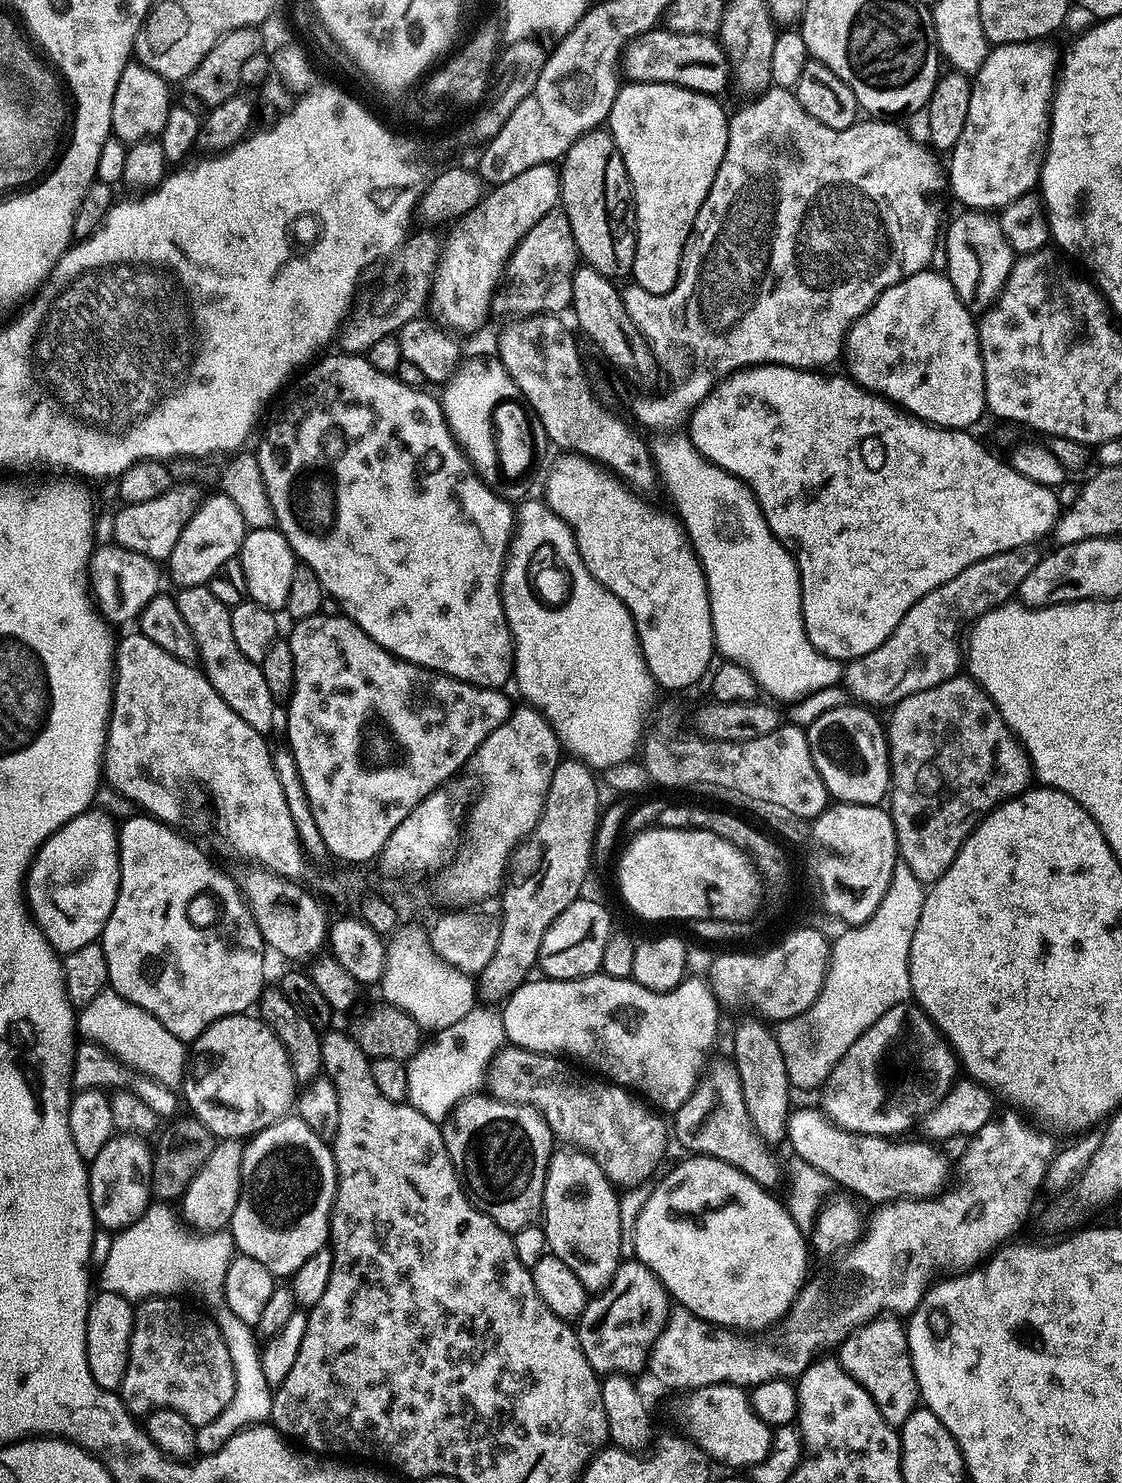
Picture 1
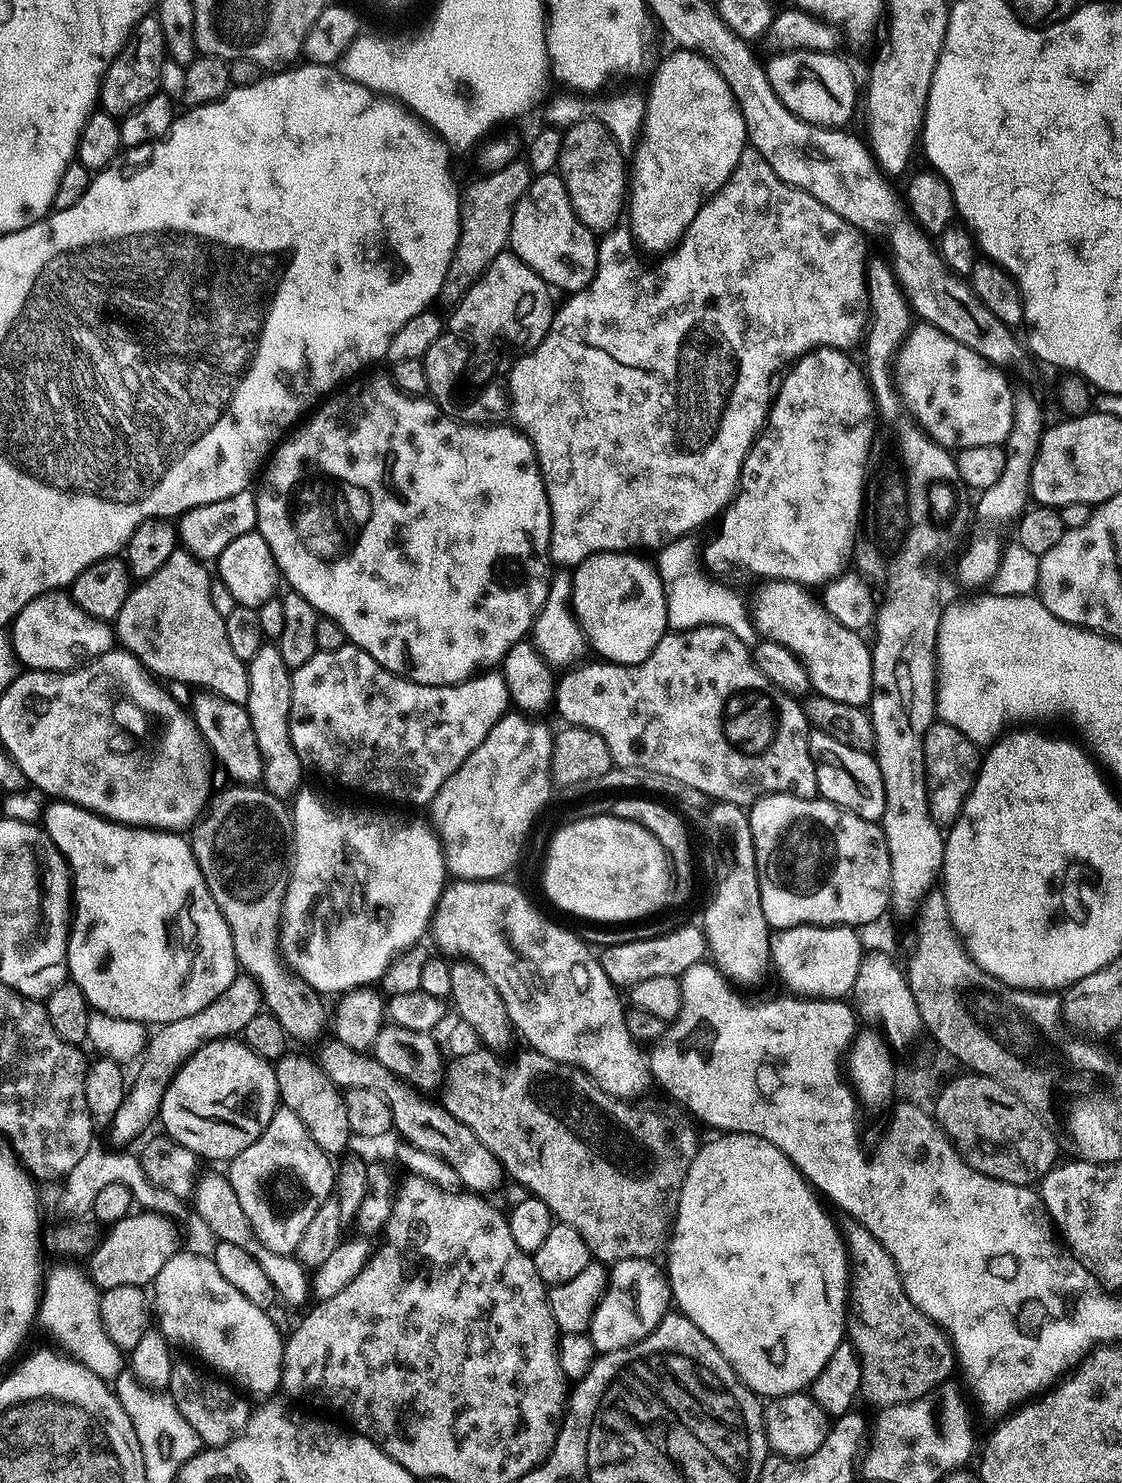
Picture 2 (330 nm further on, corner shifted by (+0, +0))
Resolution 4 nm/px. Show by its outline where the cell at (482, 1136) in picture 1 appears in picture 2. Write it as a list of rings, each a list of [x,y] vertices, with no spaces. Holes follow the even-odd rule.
[[[335,1039],[324,1048],[324,1053],[318,1056],[318,1063],[324,1073],[336,1083],[337,1088],[376,1088],[399,1111],[394,1116],[394,1128],[405,1136],[407,1143],[413,1148],[421,1148],[427,1152],[437,1152],[442,1159],[458,1174],[460,1184],[473,1194],[489,1194],[506,1180],[504,1165],[482,1144],[479,1138],[458,1118],[454,1118],[444,1109],[443,1103],[431,1104],[423,1100],[421,1093],[407,1082],[398,1082],[398,1078],[382,1062],[378,1062],[375,1055],[356,1051]]]

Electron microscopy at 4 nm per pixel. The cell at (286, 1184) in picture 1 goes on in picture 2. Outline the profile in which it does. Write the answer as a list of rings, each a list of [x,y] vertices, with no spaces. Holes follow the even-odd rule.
[[[280,1106],[270,1118],[264,1133],[227,1165],[226,1175],[234,1186],[234,1194],[238,1194],[238,1202],[242,1202],[243,1213],[246,1214],[254,1234],[265,1247],[283,1256],[295,1253],[302,1234],[306,1233],[306,1228],[310,1226],[315,1214],[333,1195],[334,1164],[328,1160],[331,1160],[329,1153],[322,1151],[314,1142],[314,1138],[310,1138],[298,1114],[294,1114],[294,1110]]]

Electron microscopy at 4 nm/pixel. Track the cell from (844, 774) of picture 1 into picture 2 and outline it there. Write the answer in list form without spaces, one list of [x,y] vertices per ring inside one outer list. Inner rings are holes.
[[[813,731],[808,738],[812,761],[816,764],[816,791],[825,800],[858,814],[858,818],[883,821],[886,810],[886,790],[882,770],[872,752],[854,750],[824,732]]]

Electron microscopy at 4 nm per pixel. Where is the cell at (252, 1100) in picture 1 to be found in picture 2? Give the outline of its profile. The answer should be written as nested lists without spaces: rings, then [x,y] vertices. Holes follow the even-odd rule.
[[[240,1038],[211,1040],[202,1046],[182,1067],[162,1098],[158,1120],[164,1123],[163,1131],[177,1140],[186,1150],[208,1160],[232,1161],[246,1146],[250,1146],[266,1130],[270,1118],[276,1113],[280,1095],[276,1081],[276,1069],[263,1060]]]

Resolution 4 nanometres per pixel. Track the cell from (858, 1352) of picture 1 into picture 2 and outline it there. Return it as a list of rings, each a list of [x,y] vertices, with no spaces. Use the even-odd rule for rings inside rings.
[[[848,1222],[845,1228],[843,1225],[842,1239],[848,1249],[848,1263],[850,1265],[850,1299],[846,1304],[846,1336],[852,1348],[856,1351],[856,1357],[860,1359],[860,1391],[863,1399],[866,1398],[870,1403],[876,1404],[877,1409],[882,1409],[889,1408],[895,1404],[914,1402],[918,1398],[922,1398],[926,1393],[936,1391],[941,1384],[951,1377],[948,1375],[954,1372],[954,1353],[952,1345],[948,1342],[948,1337],[944,1335],[944,1331],[934,1321],[926,1318],[926,1314],[922,1314],[922,1310],[918,1310],[918,1306],[914,1306],[914,1302],[910,1302],[910,1298],[902,1286],[902,1278],[900,1277],[900,1271],[896,1268],[894,1258],[890,1258],[890,1254],[880,1245],[880,1240],[877,1236],[870,1234],[870,1230],[866,1230],[861,1224]]]

